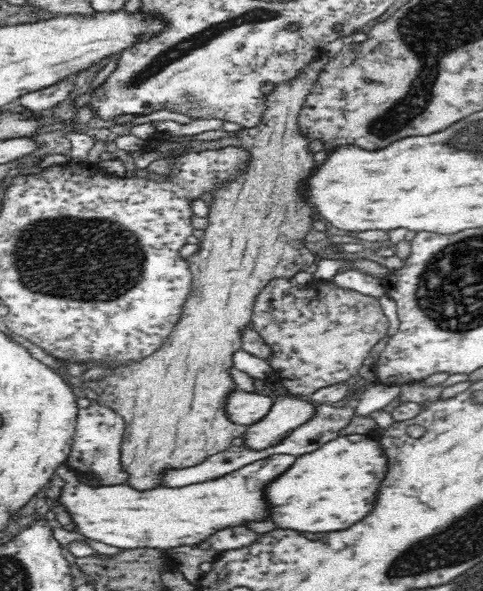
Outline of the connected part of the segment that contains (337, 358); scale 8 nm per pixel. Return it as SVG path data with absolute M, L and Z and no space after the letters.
M275 277L262 288L251 323L271 350L265 361L274 372L267 382L303 398L357 374L389 325L377 298L343 288L333 280L298 286L290 277Z

